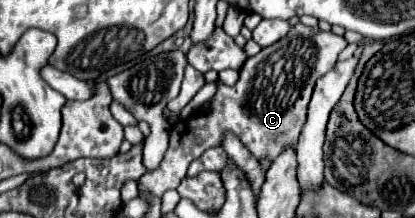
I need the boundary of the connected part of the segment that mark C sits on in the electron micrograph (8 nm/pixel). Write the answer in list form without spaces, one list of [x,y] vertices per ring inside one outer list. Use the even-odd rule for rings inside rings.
[[[296,24],[290,32],[276,44],[260,50],[256,56],[244,62],[240,68],[240,78],[234,86],[226,86],[216,80],[216,94],[210,98],[210,110],[192,114],[170,126],[170,146],[160,162],[158,170],[144,174],[140,190],[162,196],[166,190],[178,188],[180,180],[186,176],[188,164],[196,160],[208,148],[222,146],[224,132],[232,132],[240,142],[256,156],[256,160],[274,160],[286,146],[298,142],[300,128],[306,120],[306,108],[320,76],[330,72],[338,62],[338,54],[346,48],[346,40],[332,32],[320,32],[318,28],[308,28]]]

